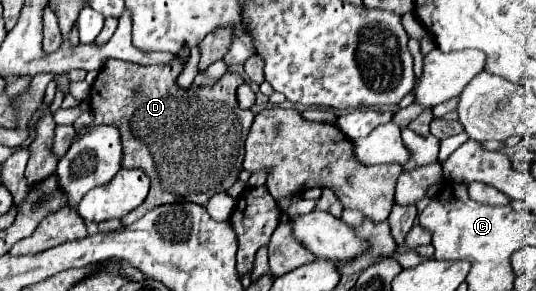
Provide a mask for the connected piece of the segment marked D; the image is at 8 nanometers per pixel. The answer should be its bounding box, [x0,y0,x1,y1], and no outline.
[92,61,254,225]

